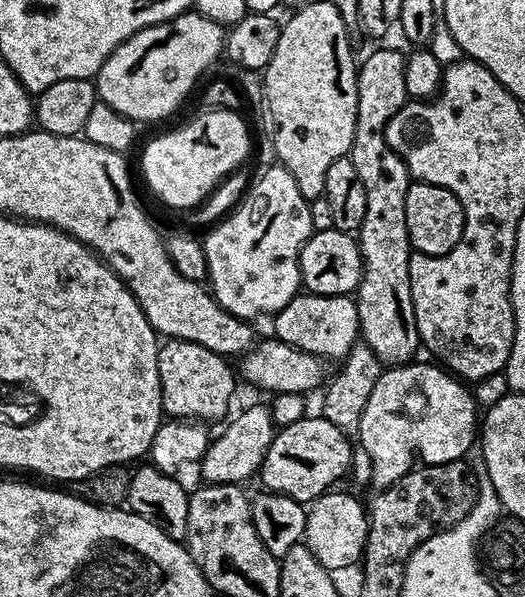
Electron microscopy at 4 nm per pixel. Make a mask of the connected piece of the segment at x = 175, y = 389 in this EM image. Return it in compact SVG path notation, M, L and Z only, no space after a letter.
M174 338L168 339L159 349L159 377L161 378L161 402L163 411L171 418L194 418L199 422L219 420L227 412L231 399L235 396L237 372L229 365L228 357L219 356L213 350L197 342L185 342Z

